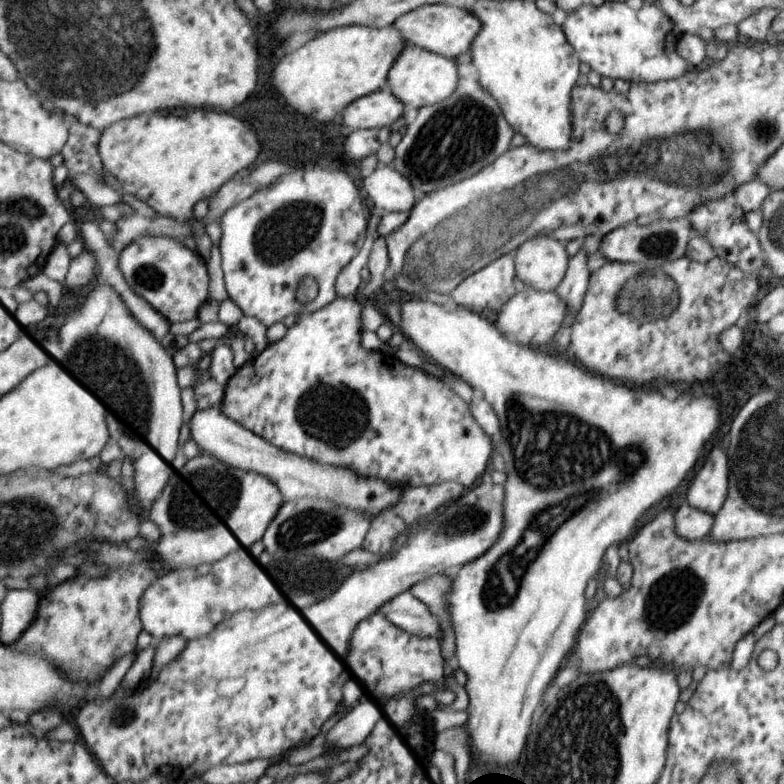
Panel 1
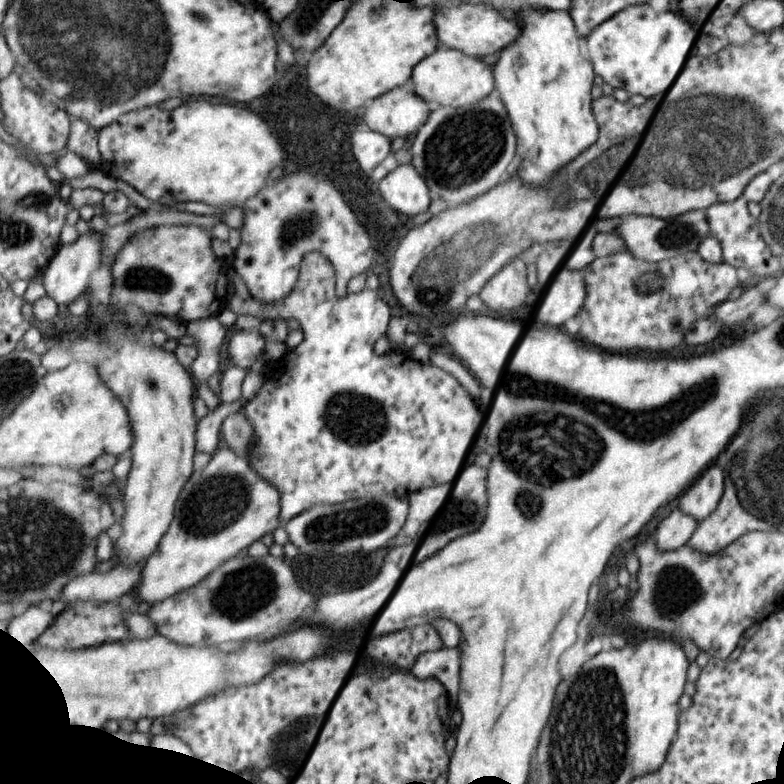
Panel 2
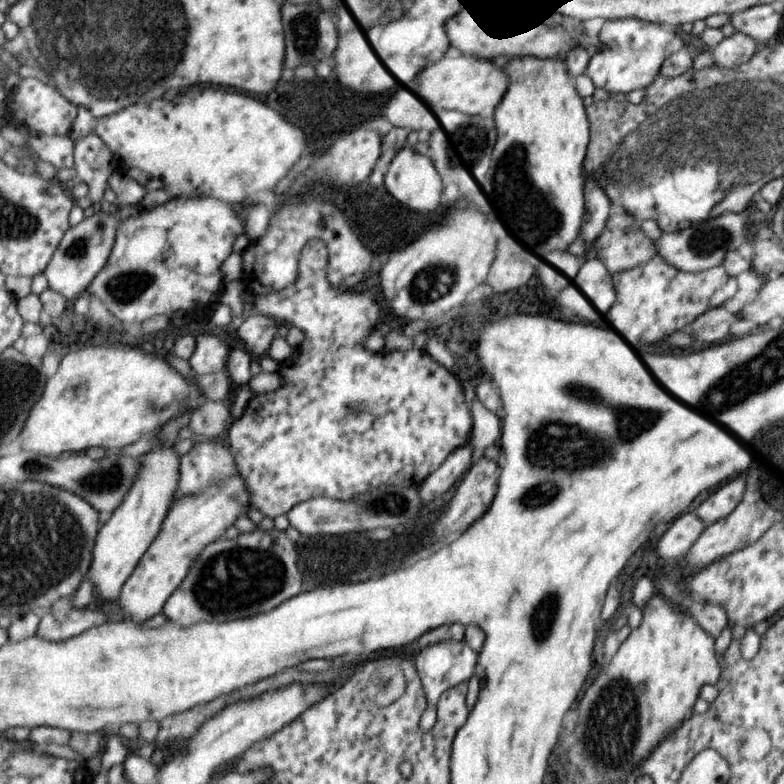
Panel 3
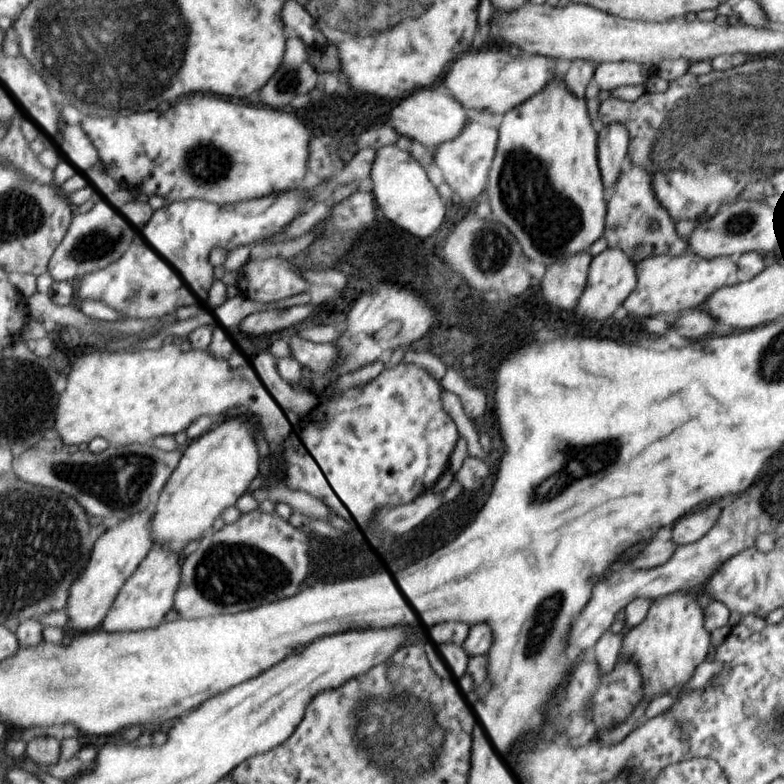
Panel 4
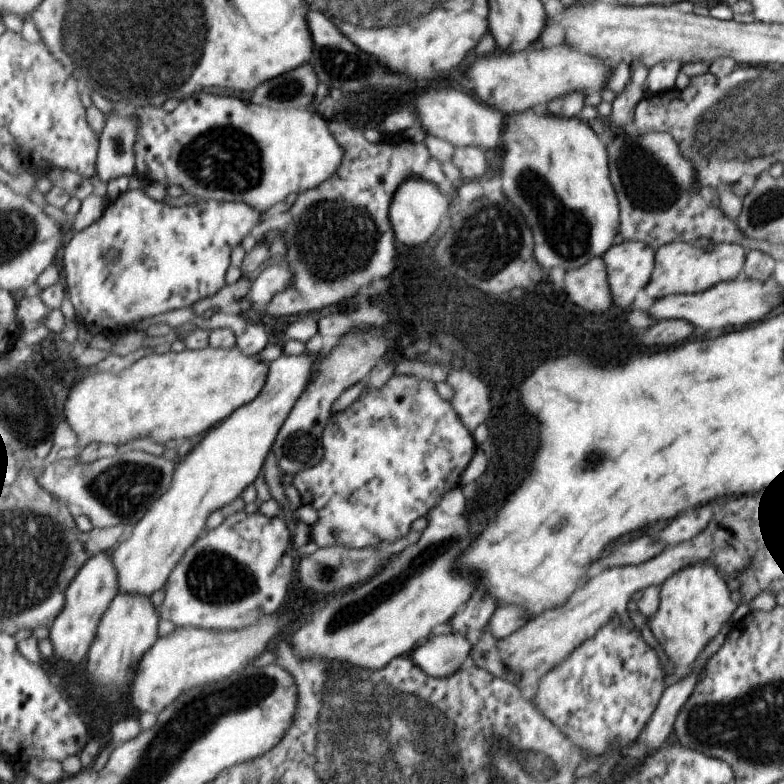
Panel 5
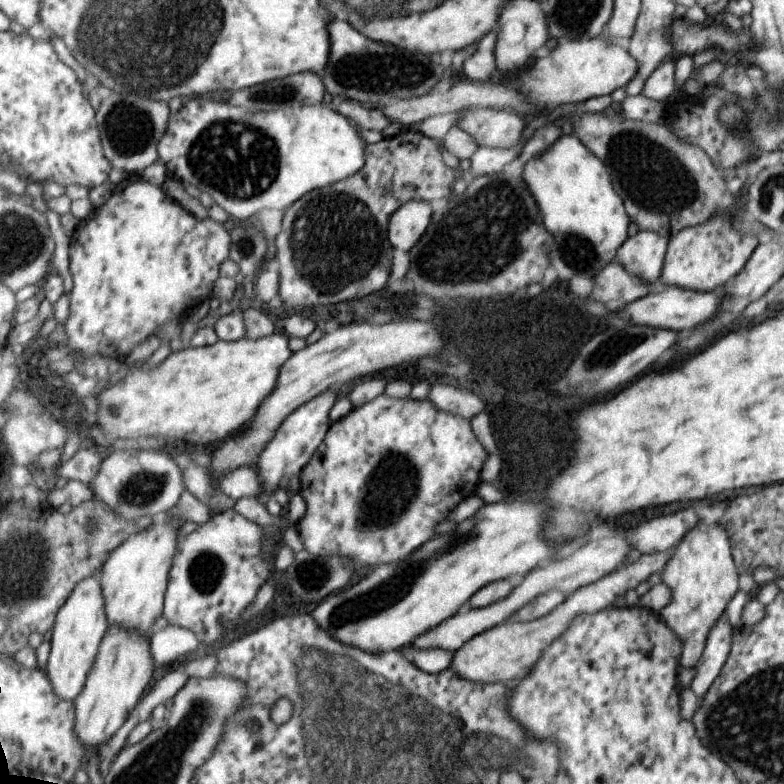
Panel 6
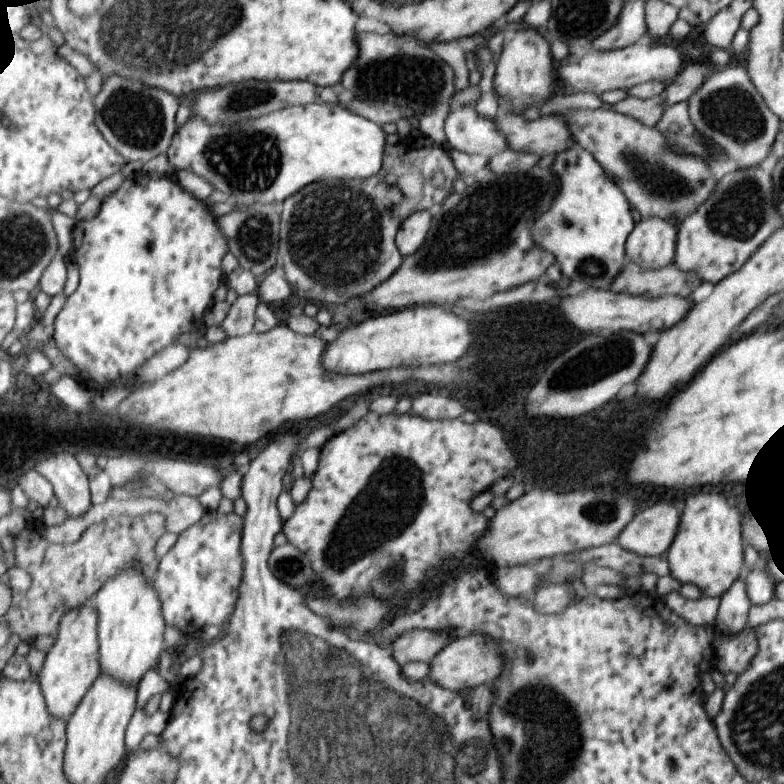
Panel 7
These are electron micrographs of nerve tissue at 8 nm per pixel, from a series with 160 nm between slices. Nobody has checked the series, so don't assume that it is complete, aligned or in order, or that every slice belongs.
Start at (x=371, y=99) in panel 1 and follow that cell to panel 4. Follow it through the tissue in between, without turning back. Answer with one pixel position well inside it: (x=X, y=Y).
(x=433, y=117)

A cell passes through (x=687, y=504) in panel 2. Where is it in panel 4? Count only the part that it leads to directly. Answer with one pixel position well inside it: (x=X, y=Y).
(x=693, y=527)

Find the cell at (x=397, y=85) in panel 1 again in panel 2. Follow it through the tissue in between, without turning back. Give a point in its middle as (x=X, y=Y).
(x=448, y=78)

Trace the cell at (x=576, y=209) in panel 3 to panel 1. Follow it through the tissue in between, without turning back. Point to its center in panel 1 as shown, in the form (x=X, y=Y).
(x=522, y=57)

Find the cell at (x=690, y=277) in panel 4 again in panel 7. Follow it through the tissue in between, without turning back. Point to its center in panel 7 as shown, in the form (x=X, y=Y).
(x=728, y=229)

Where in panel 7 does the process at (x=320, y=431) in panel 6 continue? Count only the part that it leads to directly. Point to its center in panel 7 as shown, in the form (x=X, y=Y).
(x=354, y=755)

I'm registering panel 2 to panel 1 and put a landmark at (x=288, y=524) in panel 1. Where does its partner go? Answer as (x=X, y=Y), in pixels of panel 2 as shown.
(x=304, y=523)

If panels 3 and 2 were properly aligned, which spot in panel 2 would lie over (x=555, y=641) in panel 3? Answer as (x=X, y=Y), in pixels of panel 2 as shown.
(x=544, y=639)

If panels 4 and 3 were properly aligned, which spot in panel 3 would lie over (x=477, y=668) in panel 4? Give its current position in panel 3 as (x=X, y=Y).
(x=490, y=659)

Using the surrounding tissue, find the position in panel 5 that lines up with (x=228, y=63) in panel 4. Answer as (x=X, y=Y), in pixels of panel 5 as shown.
(x=234, y=59)

